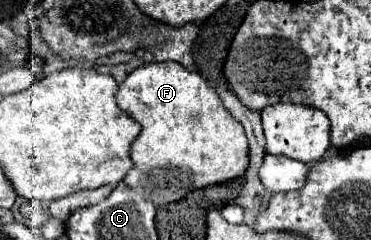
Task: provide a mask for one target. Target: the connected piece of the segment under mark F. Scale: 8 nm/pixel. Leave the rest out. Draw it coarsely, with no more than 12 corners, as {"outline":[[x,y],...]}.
{"outline":[[179,62],[127,74],[125,184],[155,206],[237,178],[241,122]]}

